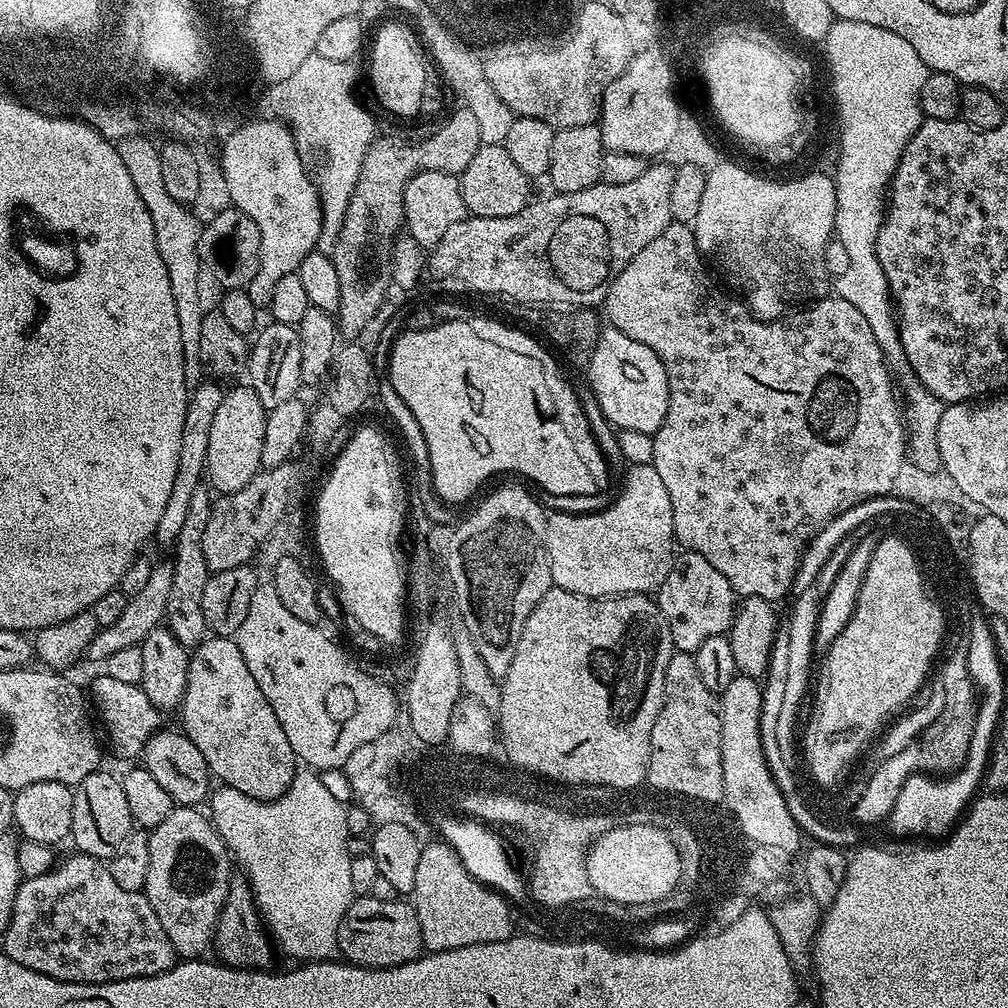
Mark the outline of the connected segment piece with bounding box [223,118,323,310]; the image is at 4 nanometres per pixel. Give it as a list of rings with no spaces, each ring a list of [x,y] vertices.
[[[254,118],[253,126],[237,132],[229,140],[223,157],[223,169],[227,173],[228,184],[237,204],[249,215],[251,222],[258,226],[260,235],[260,265],[254,278],[247,284],[250,302],[257,310],[267,309],[270,298],[274,298],[274,286],[286,278],[286,274],[296,271],[296,267],[306,258],[306,254],[317,251],[319,234],[322,230],[323,210],[320,208],[319,190],[316,181],[304,169],[305,157],[296,146],[289,126],[278,119]]]

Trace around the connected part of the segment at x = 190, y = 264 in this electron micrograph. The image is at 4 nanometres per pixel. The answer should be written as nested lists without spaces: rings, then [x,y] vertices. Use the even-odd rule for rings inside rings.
[[[128,140],[124,144],[124,158],[126,170],[142,198],[146,202],[146,210],[150,210],[150,222],[154,222],[154,242],[158,246],[158,254],[162,254],[162,262],[170,274],[170,291],[174,293],[174,302],[178,306],[178,326],[182,326],[182,354],[184,355],[184,377],[189,389],[198,387],[202,382],[204,364],[198,354],[198,338],[202,334],[202,318],[206,311],[205,305],[200,305],[200,272],[202,276],[202,261],[200,258],[200,235],[196,233],[196,224],[192,224],[192,216],[188,212],[180,212],[172,200],[168,200],[166,186],[160,184],[160,164],[156,164],[156,152],[144,144],[144,140]]]

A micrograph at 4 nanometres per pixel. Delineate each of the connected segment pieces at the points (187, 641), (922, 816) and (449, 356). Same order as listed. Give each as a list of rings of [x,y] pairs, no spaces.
[[[204,486],[194,490],[194,498],[190,498],[190,511],[186,514],[186,522],[182,525],[182,531],[179,532],[174,545],[176,553],[170,557],[174,582],[170,586],[166,627],[174,638],[189,650],[203,644],[209,635],[206,618],[202,615],[202,590],[206,590],[206,582],[210,575],[206,558],[202,555],[202,530],[206,530],[206,521],[210,519],[213,501],[213,497],[208,496],[207,491],[209,492],[209,489]]]
[[[984,612],[976,616],[976,620],[966,620],[966,633],[969,638],[969,654],[967,655],[967,675],[971,677],[973,685],[981,692],[979,699],[977,720],[971,740],[971,748],[964,765],[957,771],[947,776],[931,776],[928,774],[915,774],[907,778],[904,782],[896,804],[894,804],[888,817],[888,825],[898,836],[936,836],[938,838],[945,835],[963,815],[968,803],[975,797],[975,790],[981,780],[983,781],[988,761],[990,758],[991,741],[995,737],[996,729],[999,725],[1000,715],[1004,711],[1004,674],[1000,656],[996,653],[996,640],[992,637],[992,628],[988,625],[989,617]]]
[[[475,315],[465,320],[436,324],[426,330],[414,329],[402,332],[392,348],[392,357],[387,357],[386,376],[392,381],[394,390],[398,392],[399,398],[406,402],[406,406],[410,408],[415,421],[418,422],[419,429],[422,430],[426,447],[429,450],[433,490],[445,504],[457,506],[456,504],[466,503],[491,476],[496,476],[499,472],[521,472],[522,475],[529,476],[538,487],[542,488],[541,490],[550,495],[598,495],[609,491],[610,465],[600,452],[599,442],[591,432],[587,418],[584,416],[577,389],[572,389],[571,382],[560,373],[560,368],[556,365],[557,357],[539,339],[536,341],[534,337],[527,336],[526,333],[519,332],[516,328],[507,328],[506,325],[499,324],[496,320],[483,320],[482,317],[475,317]]]

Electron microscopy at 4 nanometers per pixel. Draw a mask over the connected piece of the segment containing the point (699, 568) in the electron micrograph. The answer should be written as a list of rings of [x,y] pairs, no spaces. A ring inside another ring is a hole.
[[[687,550],[673,559],[670,574],[666,574],[664,581],[658,585],[654,599],[662,610],[662,618],[666,618],[666,626],[670,626],[673,649],[693,654],[702,642],[706,642],[706,638],[727,633],[738,607],[738,597],[730,582],[726,582],[726,578],[722,578],[722,574],[718,574],[718,570],[702,558],[702,554]]]

